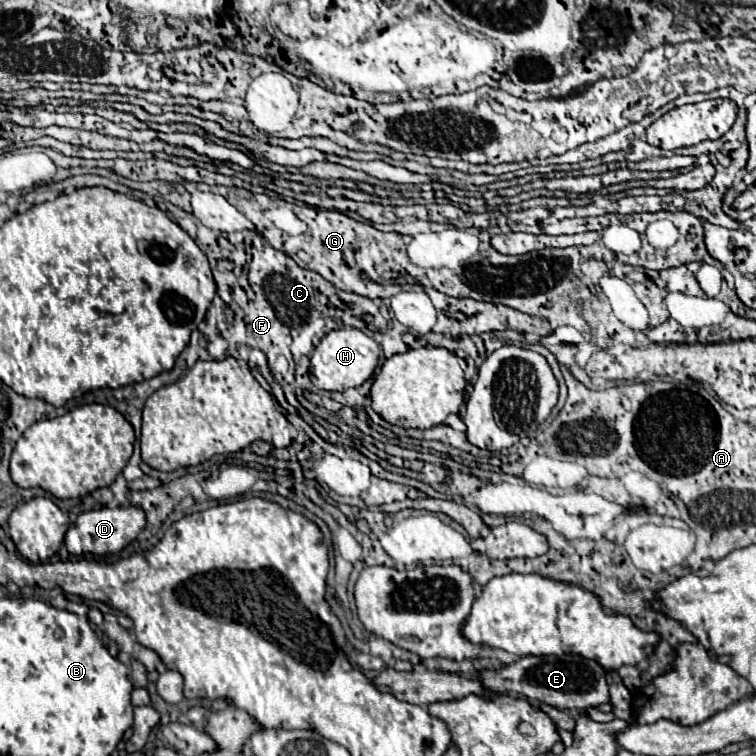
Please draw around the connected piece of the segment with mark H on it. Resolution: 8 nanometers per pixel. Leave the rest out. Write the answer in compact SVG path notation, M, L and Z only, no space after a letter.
M344 327L330 331L310 356L310 381L318 389L326 391L346 391L350 387L360 387L366 379L372 377L380 357L380 345L354 327Z

